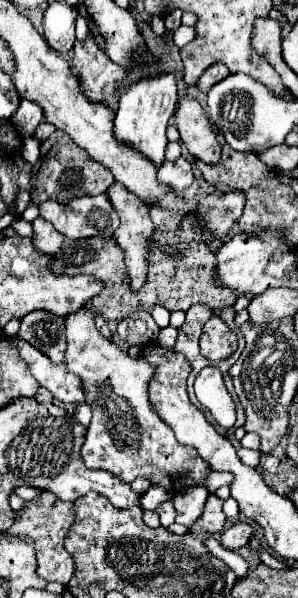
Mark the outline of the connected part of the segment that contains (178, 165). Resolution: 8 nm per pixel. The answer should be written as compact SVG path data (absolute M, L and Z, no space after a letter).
M178 157L176 161L164 161L164 165L158 169L158 175L160 183L172 187L172 191L184 191L194 179L192 165L184 157Z

